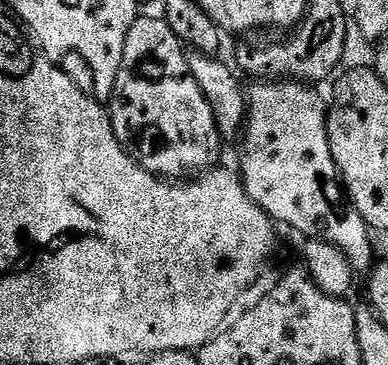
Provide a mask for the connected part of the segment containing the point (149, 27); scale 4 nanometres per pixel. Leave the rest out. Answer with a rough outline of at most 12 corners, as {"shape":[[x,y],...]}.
{"shape":[[140,17],[109,100],[150,175],[218,168],[213,109],[162,17]]}

